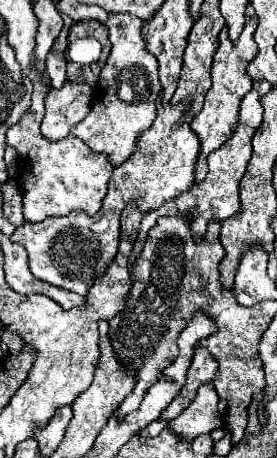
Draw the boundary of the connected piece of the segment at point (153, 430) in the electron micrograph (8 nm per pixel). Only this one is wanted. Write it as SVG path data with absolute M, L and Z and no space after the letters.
M155 420L155 422L151 422L149 426L145 426L141 432L139 432L139 436L141 436L141 442L145 442L145 438L151 438L151 436L157 436L163 428L165 428L167 424L163 422L163 420Z

